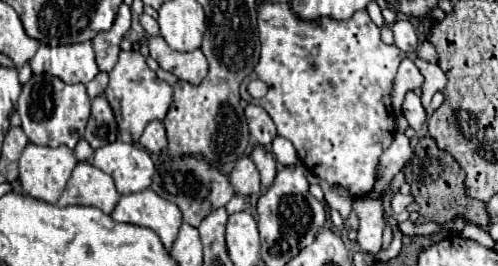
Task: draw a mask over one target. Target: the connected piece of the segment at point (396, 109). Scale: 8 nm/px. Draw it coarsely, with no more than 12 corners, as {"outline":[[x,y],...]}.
{"outline":[[405,57],[393,81],[392,107],[402,114],[405,93],[421,87],[423,75]]}

